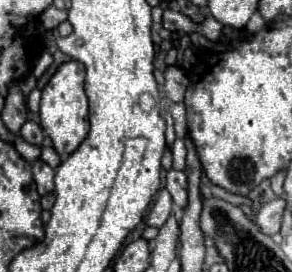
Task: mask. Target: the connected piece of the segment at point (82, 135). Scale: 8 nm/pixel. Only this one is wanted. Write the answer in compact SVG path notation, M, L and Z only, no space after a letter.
M68 61L56 71L56 75L42 89L40 113L38 113L40 125L52 139L56 153L62 157L74 153L80 147L80 143L88 137L90 121L88 121L88 97L84 91L84 75L86 75L86 71L84 71L82 63Z

